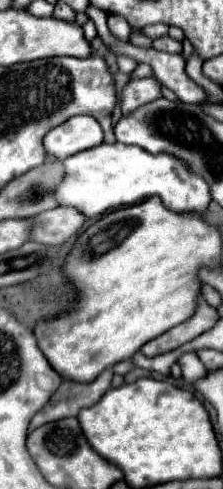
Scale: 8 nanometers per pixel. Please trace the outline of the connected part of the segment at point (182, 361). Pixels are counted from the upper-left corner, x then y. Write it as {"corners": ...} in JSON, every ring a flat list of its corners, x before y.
{"corners":[[186,352,178,358,178,364,182,366,182,376,188,384,192,384,194,380,202,378,206,374,206,368,202,368,202,362,198,360,198,356,194,352]]}

